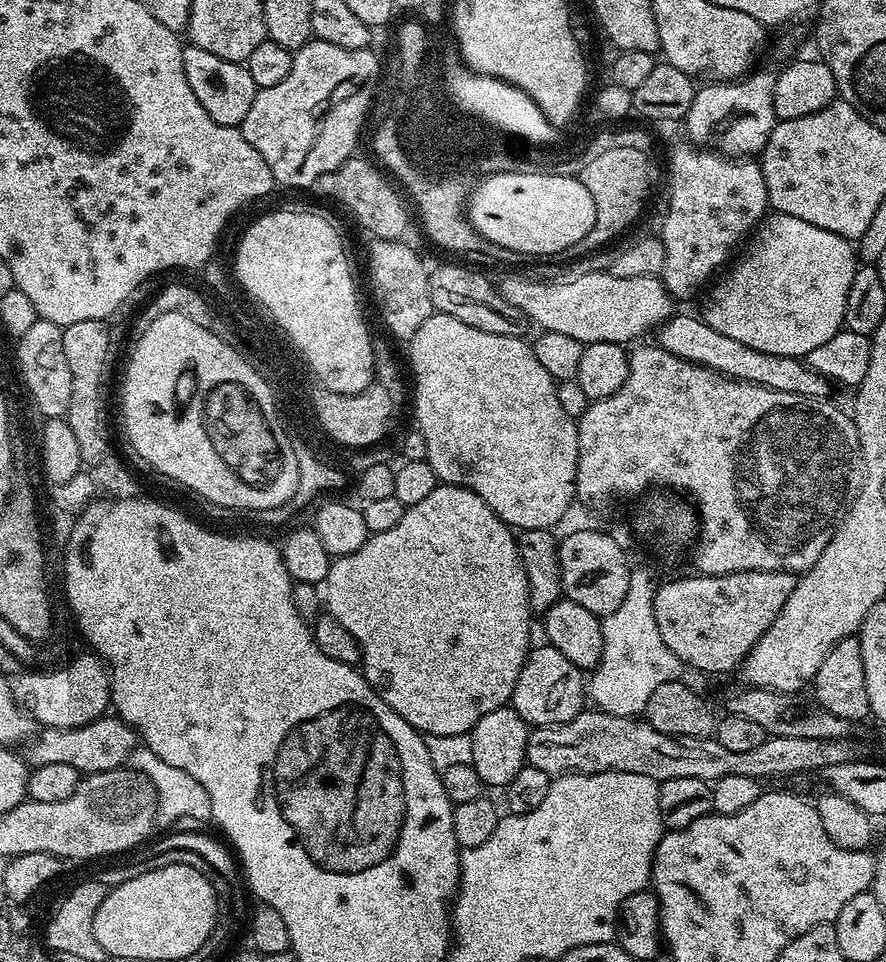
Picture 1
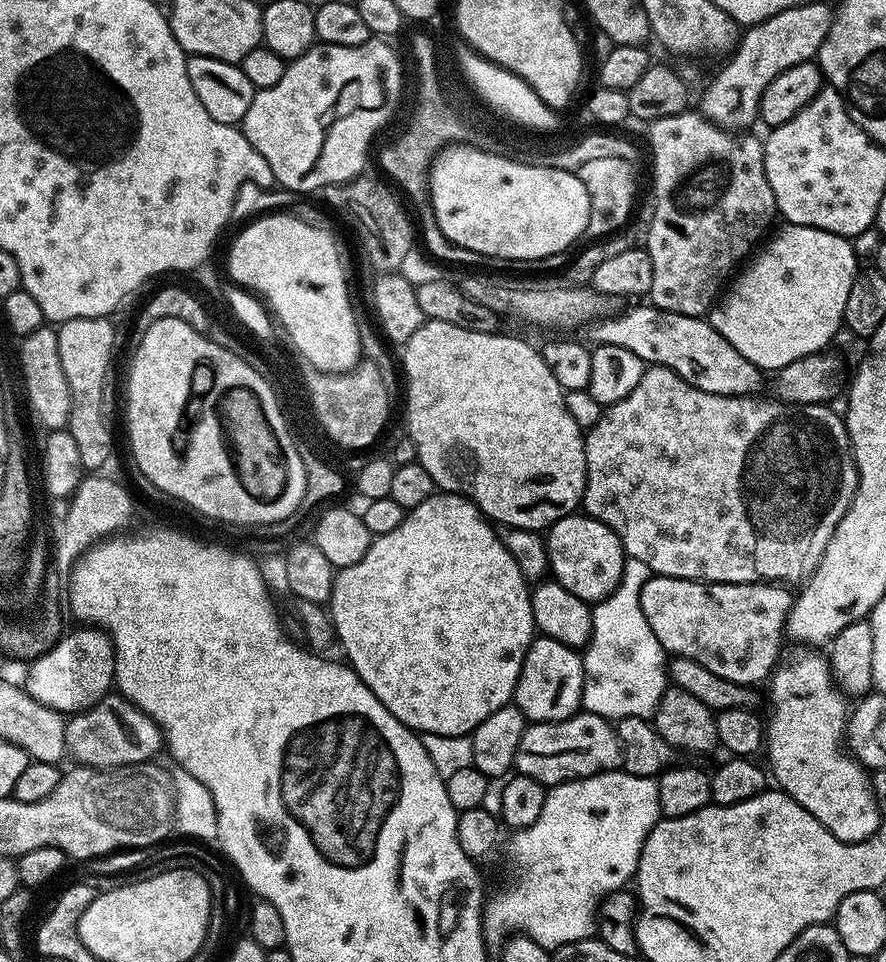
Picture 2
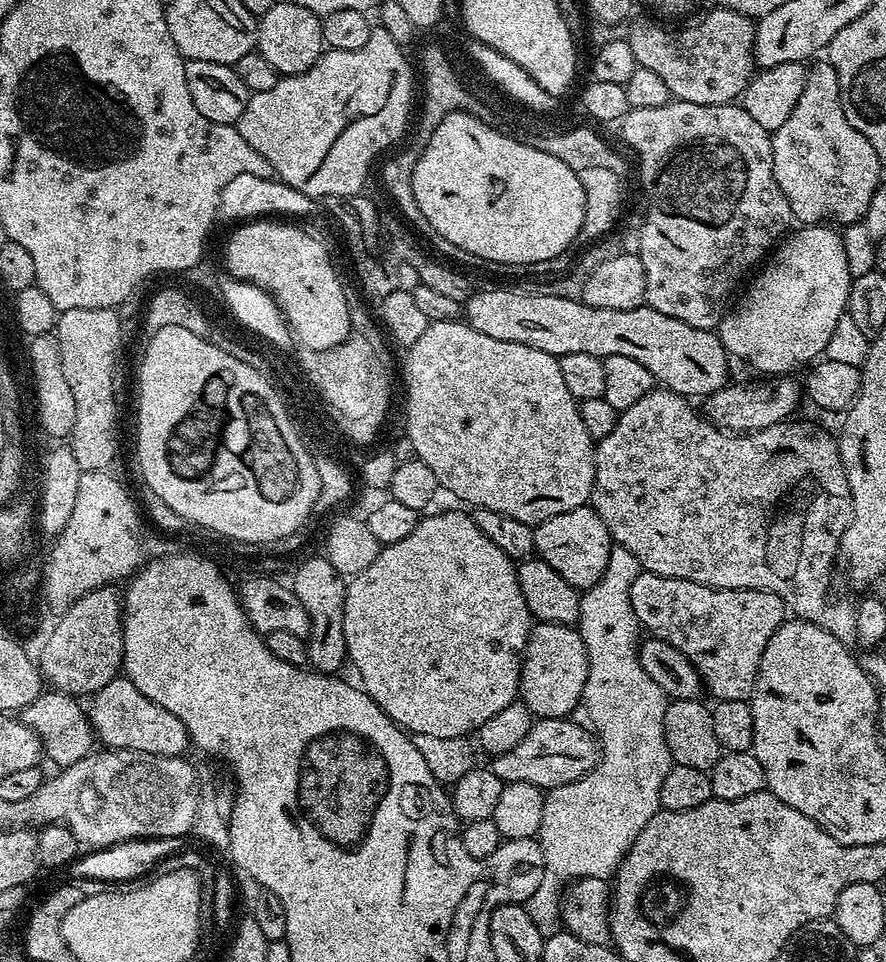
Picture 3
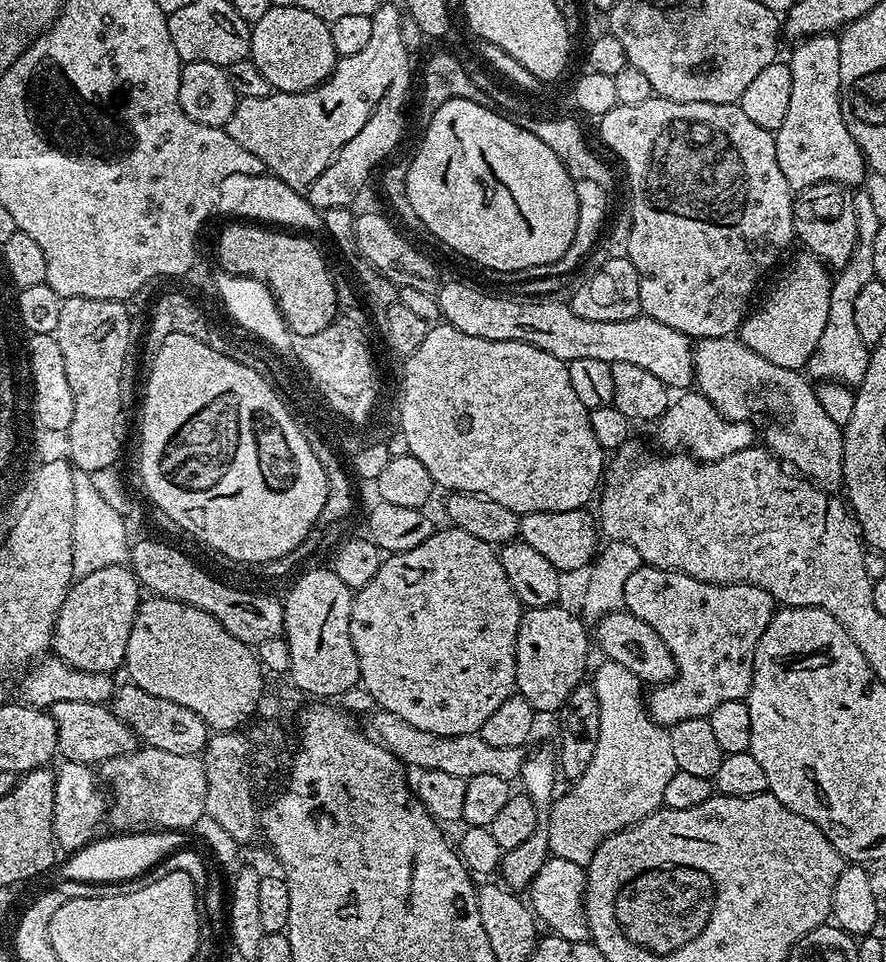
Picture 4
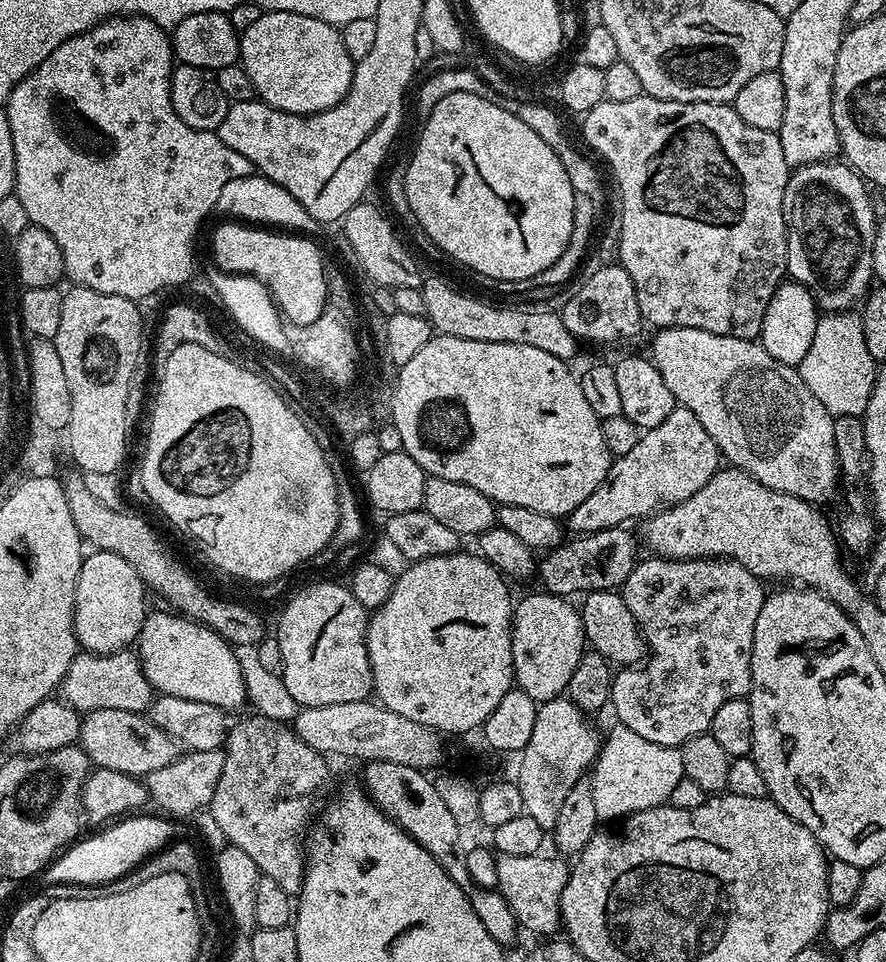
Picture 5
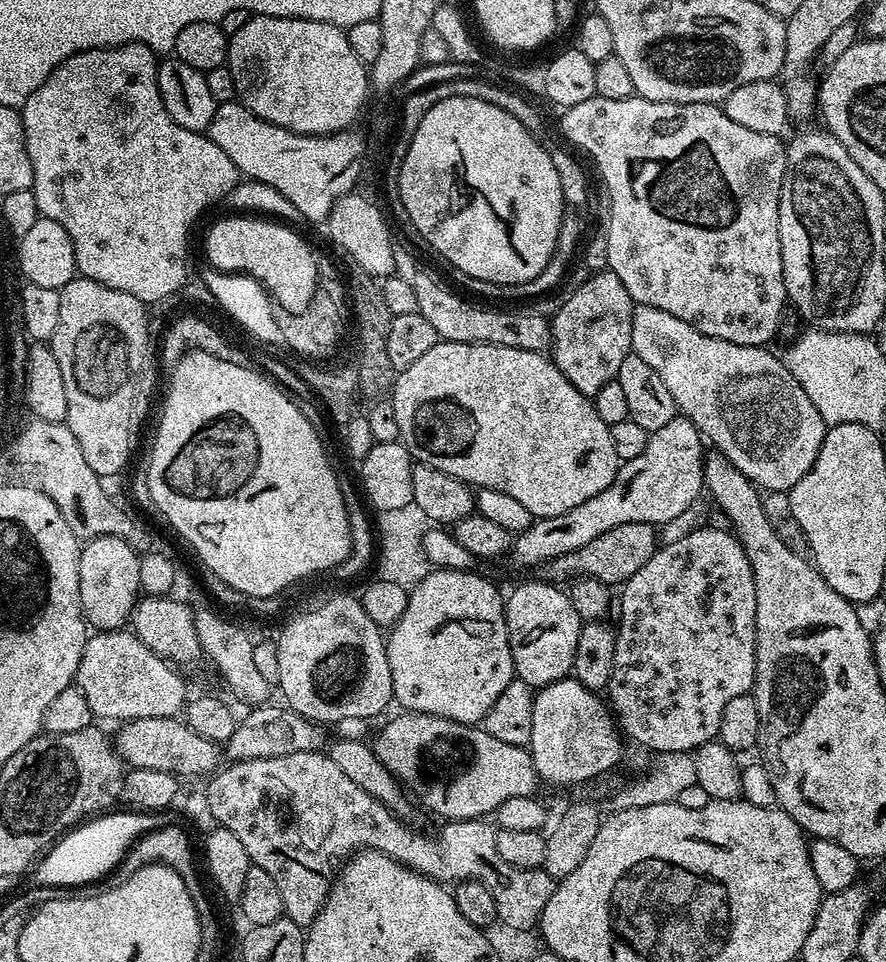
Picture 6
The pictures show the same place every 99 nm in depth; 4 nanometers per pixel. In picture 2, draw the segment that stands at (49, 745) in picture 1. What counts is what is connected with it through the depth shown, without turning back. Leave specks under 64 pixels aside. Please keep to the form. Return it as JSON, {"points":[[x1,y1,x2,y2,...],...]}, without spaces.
{"points":[[119,694,104,696,84,712,69,715,66,720,67,755,86,768,117,768,146,764,157,759,165,747,164,733,134,702]]}

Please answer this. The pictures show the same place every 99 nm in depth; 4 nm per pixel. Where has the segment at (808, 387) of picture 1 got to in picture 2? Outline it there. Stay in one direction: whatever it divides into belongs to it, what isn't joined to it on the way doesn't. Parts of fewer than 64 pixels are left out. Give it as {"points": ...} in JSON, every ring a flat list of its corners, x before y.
{"points":[[651,306,628,308,617,316,607,316,593,319,587,325,587,339,593,345,605,344,611,348,630,350,630,354,638,354,645,365,657,364,674,370,678,378,690,386,698,386,698,390,719,396,750,396,759,393,766,380,765,373,754,366,754,362,742,358,742,354,738,354,738,350,734,350,734,346,730,346,730,342,726,342,726,338,722,338,722,334,718,334,707,319,674,314]]}

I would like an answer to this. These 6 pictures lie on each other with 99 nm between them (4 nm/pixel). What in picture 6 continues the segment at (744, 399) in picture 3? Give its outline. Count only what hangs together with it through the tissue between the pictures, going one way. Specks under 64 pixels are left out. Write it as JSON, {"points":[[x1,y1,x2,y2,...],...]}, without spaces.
{"points":[[677,414,673,420,666,422,662,430,654,430,646,442,646,450,638,454,638,458,623,461,610,486,602,490,602,494,594,494,590,502,582,502,582,506,574,506,574,510,566,510,566,514,554,514,543,518,533,519,532,525,525,532,519,533,512,541,510,557,520,568,532,568,535,564,544,566,560,555,570,554,571,551,581,550,588,542,600,534,606,533,616,526,626,523,648,523,659,526,674,519,684,510,695,505,705,491,703,470,706,455,706,444,700,431,683,414]]}

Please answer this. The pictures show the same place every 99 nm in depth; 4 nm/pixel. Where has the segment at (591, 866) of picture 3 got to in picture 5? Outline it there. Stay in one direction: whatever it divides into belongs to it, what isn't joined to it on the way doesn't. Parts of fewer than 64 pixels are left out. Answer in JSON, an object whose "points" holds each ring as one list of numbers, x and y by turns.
{"points":[[613,723,613,728,603,737,596,761,590,769,590,783,594,794,594,810,604,822,616,822,625,816,650,810,668,804,670,794,679,780,684,779,682,754,679,748,658,746,658,742,646,742,639,734,634,734,625,724]]}

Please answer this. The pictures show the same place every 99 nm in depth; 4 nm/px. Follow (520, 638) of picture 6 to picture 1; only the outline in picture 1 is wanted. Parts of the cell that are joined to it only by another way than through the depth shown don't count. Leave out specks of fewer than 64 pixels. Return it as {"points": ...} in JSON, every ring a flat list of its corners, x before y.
{"points":[[544,642,541,645,541,648,533,647,525,658,510,701,511,708,526,723,537,728,570,722,570,718,574,718,586,708,585,673,559,650,554,650,551,644]]}

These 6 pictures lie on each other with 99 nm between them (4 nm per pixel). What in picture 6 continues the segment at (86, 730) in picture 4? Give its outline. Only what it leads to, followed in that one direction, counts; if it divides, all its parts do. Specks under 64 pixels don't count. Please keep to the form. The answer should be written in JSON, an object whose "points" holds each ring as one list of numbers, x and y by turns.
{"points":[[175,716,166,718,138,718,119,725,120,733,114,736,116,751,129,769,162,770,177,778,204,776,215,773,221,767,222,748,202,734,194,734,192,727]]}

